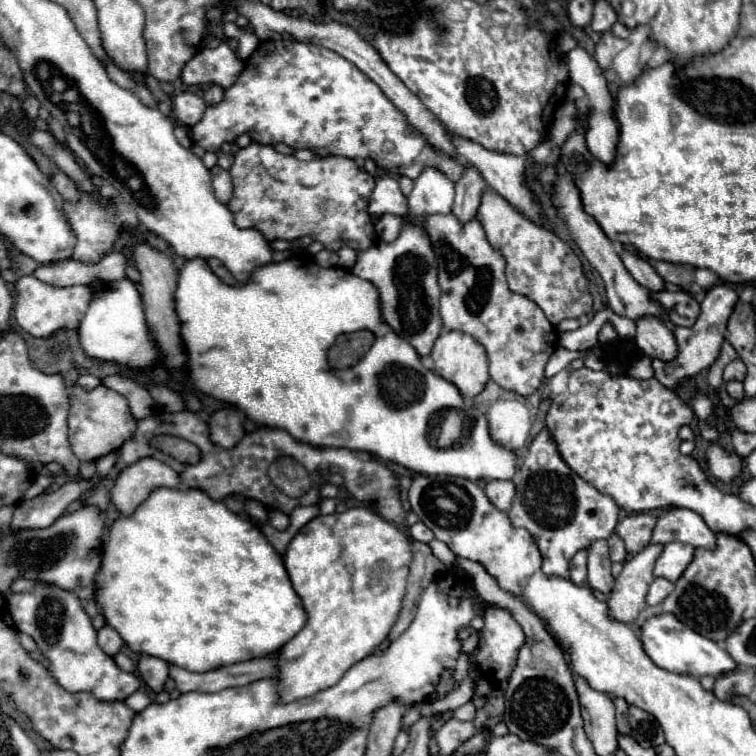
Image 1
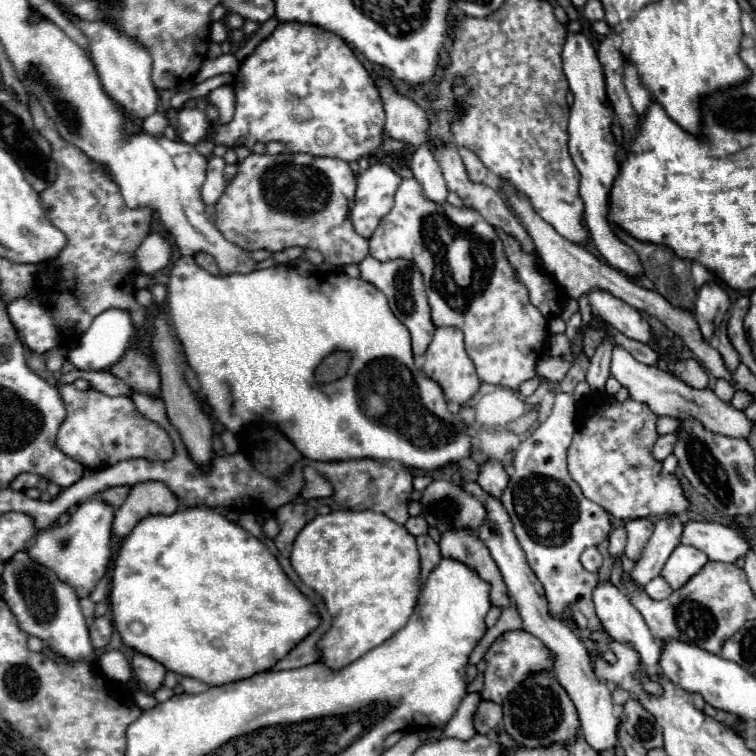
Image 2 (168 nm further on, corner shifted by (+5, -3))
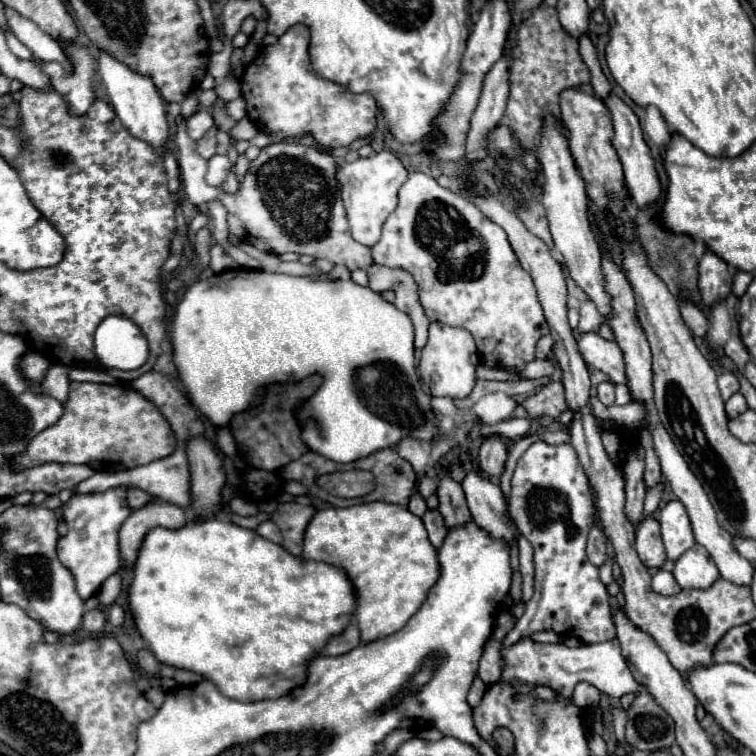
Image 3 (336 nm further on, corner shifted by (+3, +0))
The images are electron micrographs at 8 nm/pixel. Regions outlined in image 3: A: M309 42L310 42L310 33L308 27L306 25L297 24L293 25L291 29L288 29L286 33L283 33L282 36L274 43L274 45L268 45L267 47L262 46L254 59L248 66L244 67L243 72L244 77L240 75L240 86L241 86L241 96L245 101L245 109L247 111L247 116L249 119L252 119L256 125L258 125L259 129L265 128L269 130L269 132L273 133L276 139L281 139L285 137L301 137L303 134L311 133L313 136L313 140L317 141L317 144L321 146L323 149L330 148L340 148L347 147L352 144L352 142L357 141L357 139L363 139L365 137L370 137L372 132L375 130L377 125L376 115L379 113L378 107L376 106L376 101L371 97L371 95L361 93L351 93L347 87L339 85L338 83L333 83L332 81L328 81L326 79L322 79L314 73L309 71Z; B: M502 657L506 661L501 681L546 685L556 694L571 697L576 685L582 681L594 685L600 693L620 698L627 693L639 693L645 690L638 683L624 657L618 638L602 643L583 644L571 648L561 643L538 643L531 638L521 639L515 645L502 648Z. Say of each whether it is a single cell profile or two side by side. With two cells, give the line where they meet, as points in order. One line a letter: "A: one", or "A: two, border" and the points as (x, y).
A: one
B: one

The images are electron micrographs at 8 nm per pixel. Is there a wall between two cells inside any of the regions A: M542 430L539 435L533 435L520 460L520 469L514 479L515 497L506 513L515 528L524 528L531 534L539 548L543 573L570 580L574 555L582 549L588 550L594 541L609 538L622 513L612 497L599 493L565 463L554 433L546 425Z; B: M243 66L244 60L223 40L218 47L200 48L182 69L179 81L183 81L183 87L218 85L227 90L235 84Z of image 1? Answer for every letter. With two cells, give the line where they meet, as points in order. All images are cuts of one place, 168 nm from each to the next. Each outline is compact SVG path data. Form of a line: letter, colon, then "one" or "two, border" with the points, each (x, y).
A: one
B: one

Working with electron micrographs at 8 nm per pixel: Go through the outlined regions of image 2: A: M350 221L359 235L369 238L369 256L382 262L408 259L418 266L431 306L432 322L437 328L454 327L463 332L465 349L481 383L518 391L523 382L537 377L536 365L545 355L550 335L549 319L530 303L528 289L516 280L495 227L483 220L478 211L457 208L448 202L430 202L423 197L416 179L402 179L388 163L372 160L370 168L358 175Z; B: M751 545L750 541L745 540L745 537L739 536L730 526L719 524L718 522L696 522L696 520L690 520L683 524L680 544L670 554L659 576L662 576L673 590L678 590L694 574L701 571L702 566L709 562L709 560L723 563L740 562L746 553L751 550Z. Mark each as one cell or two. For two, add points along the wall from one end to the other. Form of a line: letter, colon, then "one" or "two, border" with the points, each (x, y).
A: two, border (403, 179), (395, 189), (393, 205), (379, 220), (369, 238)
B: two, border (680, 544), (689, 544), (697, 547), (709, 559)

